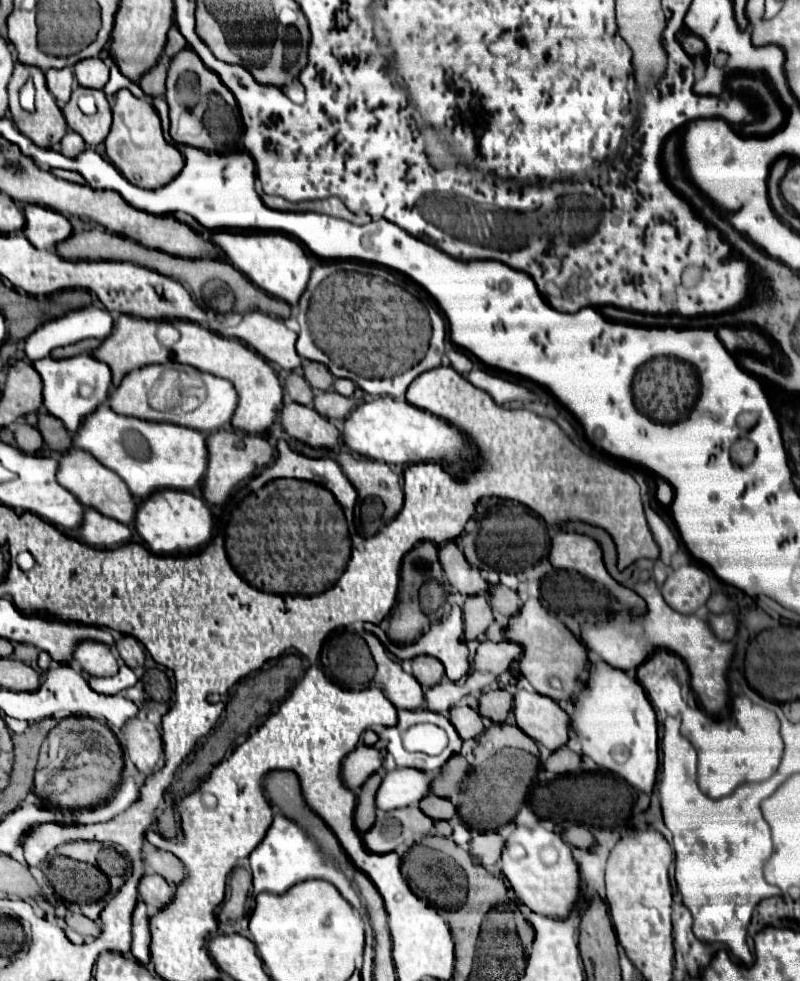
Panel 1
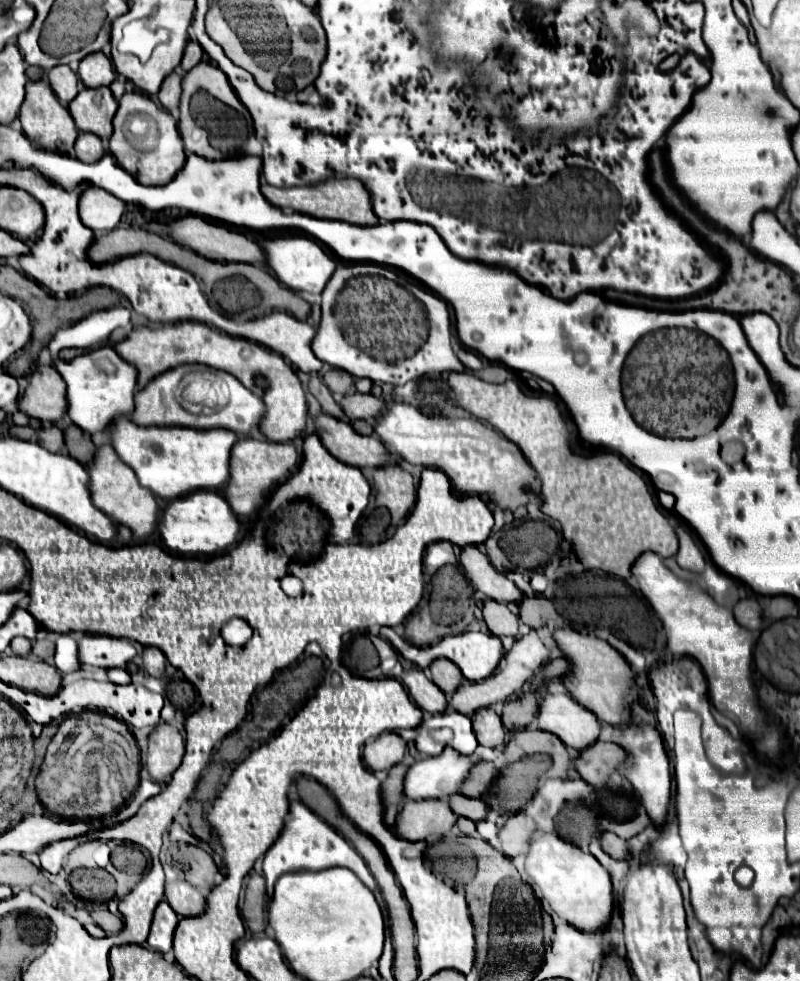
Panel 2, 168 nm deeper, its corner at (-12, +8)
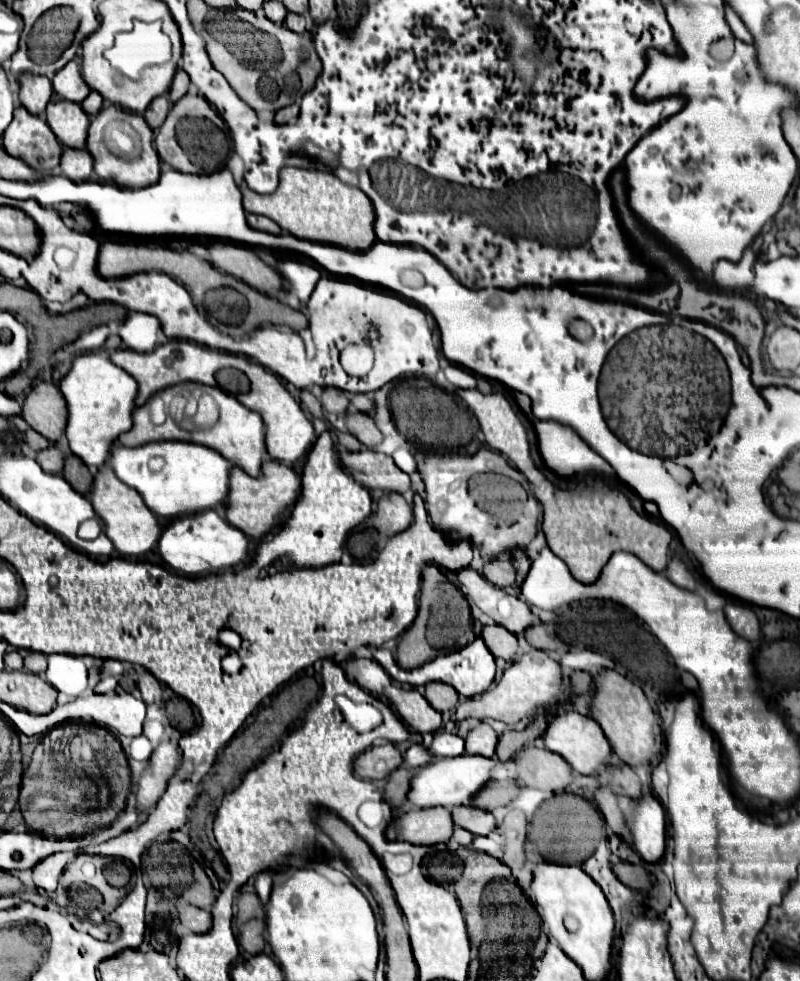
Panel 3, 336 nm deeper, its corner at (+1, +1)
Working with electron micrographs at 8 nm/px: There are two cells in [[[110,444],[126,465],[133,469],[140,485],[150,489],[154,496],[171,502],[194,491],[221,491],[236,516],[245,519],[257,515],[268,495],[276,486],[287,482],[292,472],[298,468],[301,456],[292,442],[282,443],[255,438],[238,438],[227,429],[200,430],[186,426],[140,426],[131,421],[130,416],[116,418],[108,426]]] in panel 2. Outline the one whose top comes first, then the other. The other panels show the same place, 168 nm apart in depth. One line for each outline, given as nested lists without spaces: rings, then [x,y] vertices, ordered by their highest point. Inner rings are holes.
[[[130,416],[108,426],[110,444],[133,469],[140,485],[171,502],[194,491],[223,491],[230,479],[231,450],[238,436],[227,429],[200,430],[186,426],[140,426]]]
[[[238,438],[231,450],[230,479],[222,493],[236,516],[245,519],[257,515],[268,495],[276,486],[287,482],[292,472],[298,468],[301,456],[292,442],[282,443],[255,438]]]

